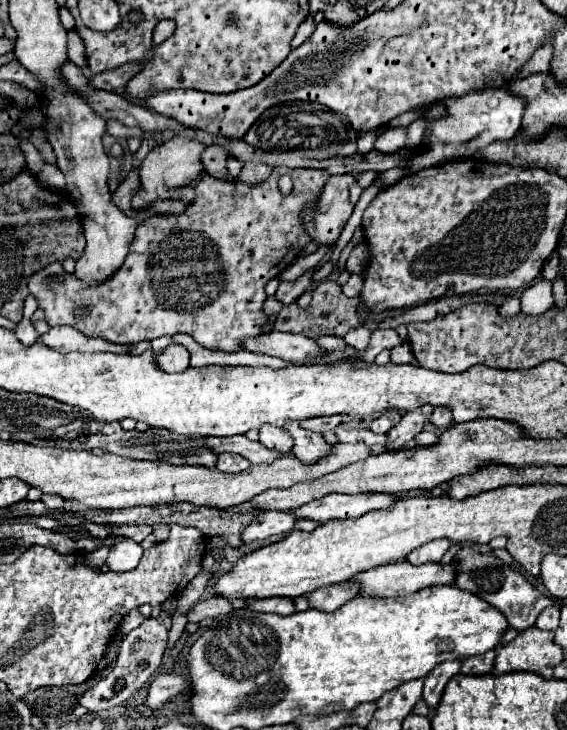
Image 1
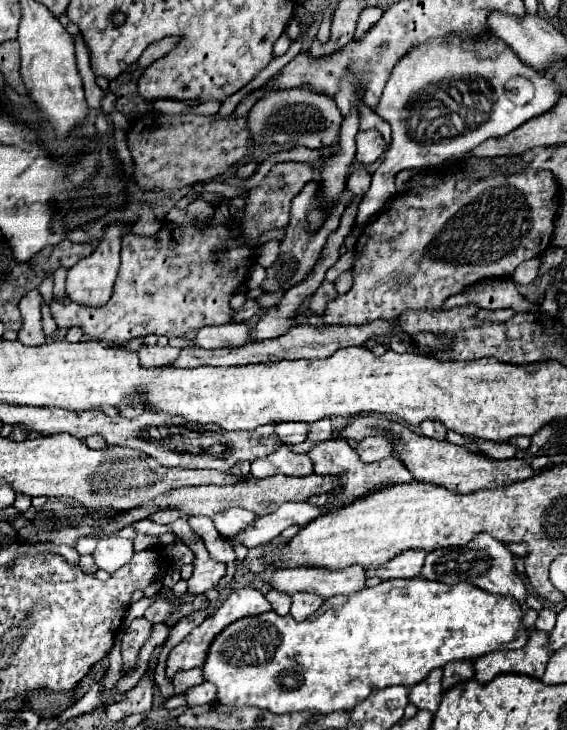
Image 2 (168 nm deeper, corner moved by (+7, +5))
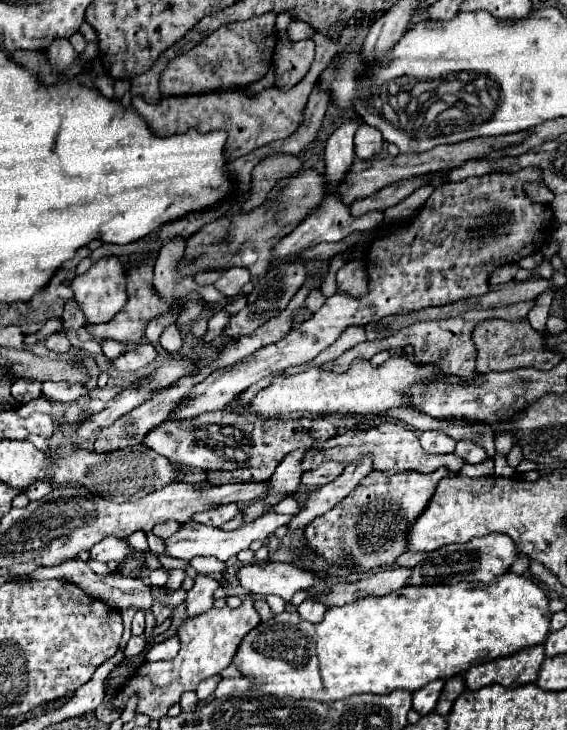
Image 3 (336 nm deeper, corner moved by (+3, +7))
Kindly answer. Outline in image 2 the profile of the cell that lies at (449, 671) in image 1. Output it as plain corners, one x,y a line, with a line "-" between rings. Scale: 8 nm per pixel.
439,668
437,672
429,672
429,676
421,680
417,688
409,690
409,702
415,704
419,710
437,712
441,702
441,676
443,676
443,670

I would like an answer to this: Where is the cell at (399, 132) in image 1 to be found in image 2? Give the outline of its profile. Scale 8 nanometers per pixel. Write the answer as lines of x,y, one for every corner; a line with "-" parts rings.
367,130
367,132
359,132
356,136
356,156
362,164
371,164
377,158
381,158
387,150
387,144
383,140
383,136
377,130

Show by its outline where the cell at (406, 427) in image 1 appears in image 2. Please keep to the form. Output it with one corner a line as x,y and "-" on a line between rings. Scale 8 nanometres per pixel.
385,434
369,436
359,442
357,454
363,462
377,462
381,458
389,458
389,454
393,454
393,438

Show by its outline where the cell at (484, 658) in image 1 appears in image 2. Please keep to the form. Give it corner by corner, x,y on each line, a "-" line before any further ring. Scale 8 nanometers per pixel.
457,660
457,664
447,664
443,668
443,690
469,680
475,676
475,662
473,660

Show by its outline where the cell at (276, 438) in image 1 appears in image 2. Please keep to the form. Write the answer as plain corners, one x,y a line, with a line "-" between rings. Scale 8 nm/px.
285,422
285,424
275,424
273,426
273,432
275,436
293,446
293,444
299,444
305,440
305,434
307,434
307,424
297,424
297,422

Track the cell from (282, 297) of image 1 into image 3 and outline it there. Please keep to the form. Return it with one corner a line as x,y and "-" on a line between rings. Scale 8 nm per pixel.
223,310
215,312
215,314
209,318
209,328
207,328
205,336
203,336
199,342
215,342
215,340
219,340
219,336
221,336
223,326
227,324
227,320
229,320
229,314
227,314
227,312
223,312

